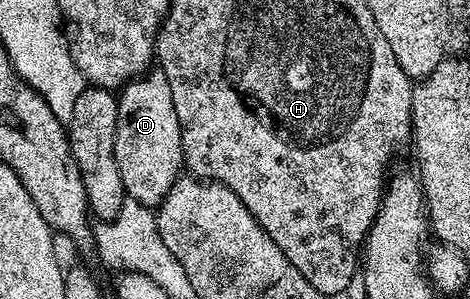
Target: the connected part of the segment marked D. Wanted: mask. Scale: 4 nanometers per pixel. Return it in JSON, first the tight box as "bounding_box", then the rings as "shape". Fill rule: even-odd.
{"bounding_box":[113,69,185,208],"shape":[[[148,69],[147,73],[131,79],[118,91],[117,101],[117,136],[113,140],[113,152],[121,172],[121,184],[128,198],[157,208],[165,200],[169,188],[173,188],[175,181],[181,177],[185,166],[181,124],[177,120],[177,108],[173,108],[169,80],[163,70]]]}

